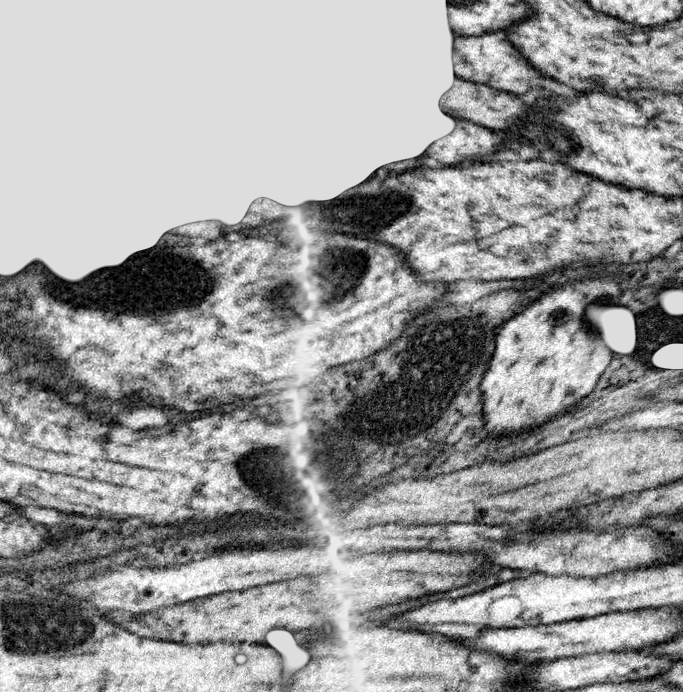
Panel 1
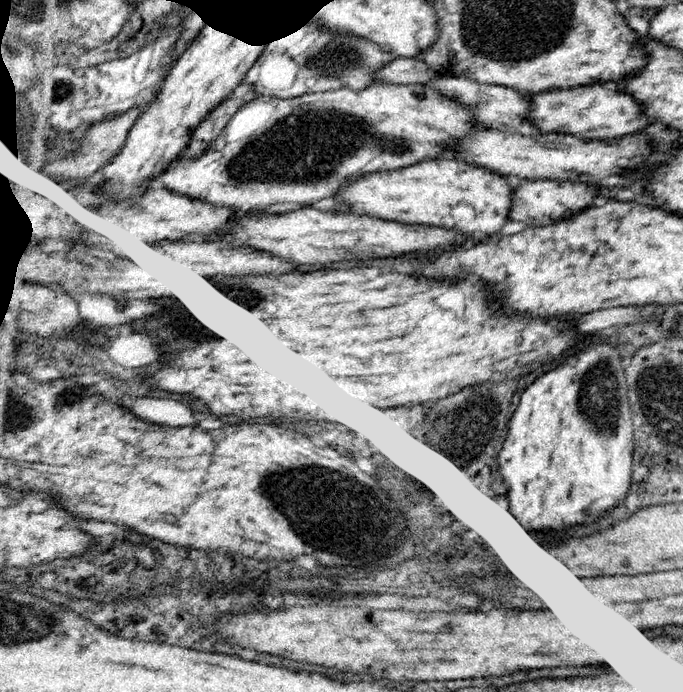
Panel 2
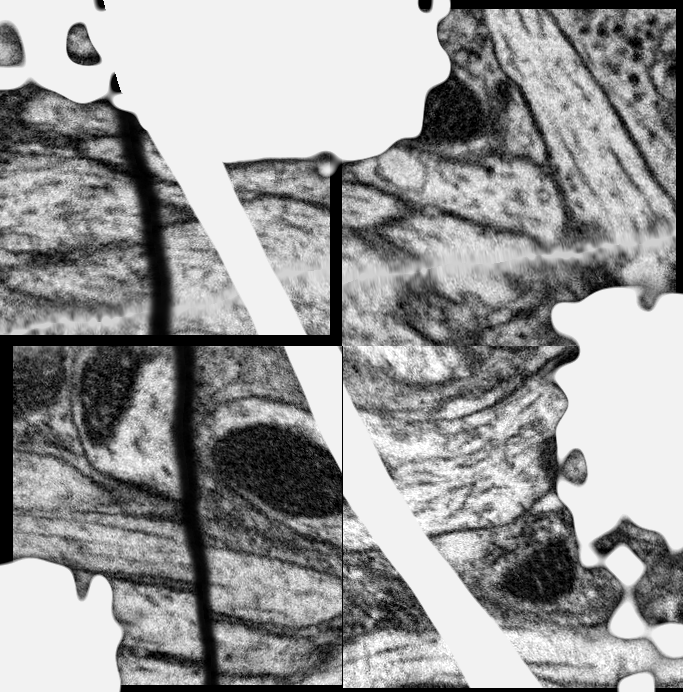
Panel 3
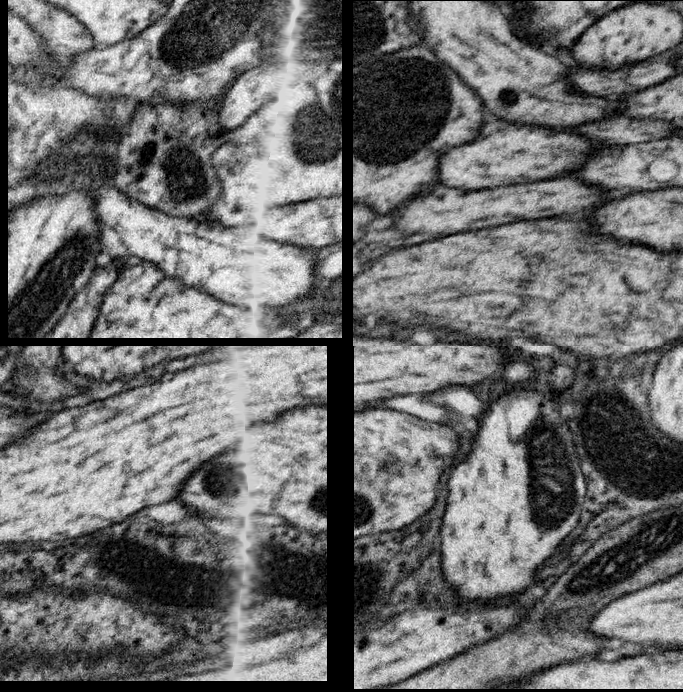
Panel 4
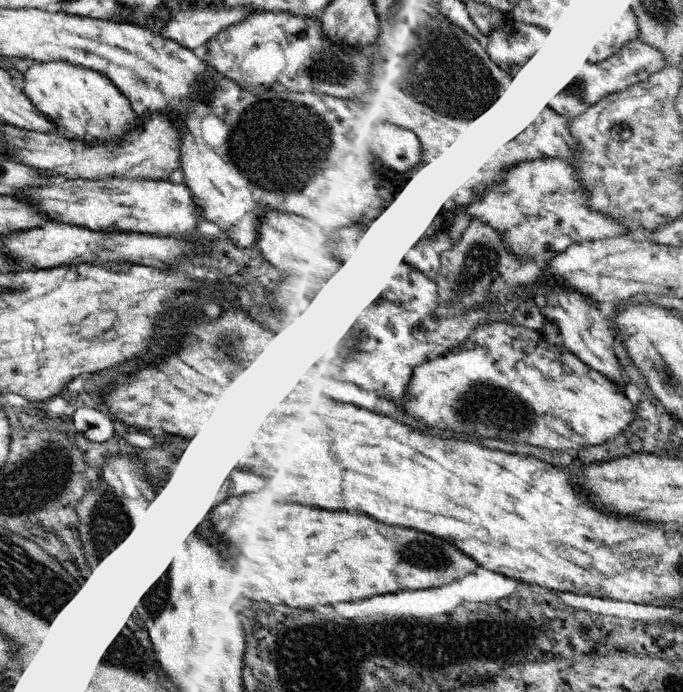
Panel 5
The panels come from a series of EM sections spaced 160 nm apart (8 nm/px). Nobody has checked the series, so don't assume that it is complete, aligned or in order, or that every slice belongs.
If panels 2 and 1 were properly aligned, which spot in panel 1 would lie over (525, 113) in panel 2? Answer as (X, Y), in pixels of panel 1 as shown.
(470, 64)

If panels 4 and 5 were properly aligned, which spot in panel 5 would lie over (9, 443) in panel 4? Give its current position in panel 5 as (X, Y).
(672, 503)

